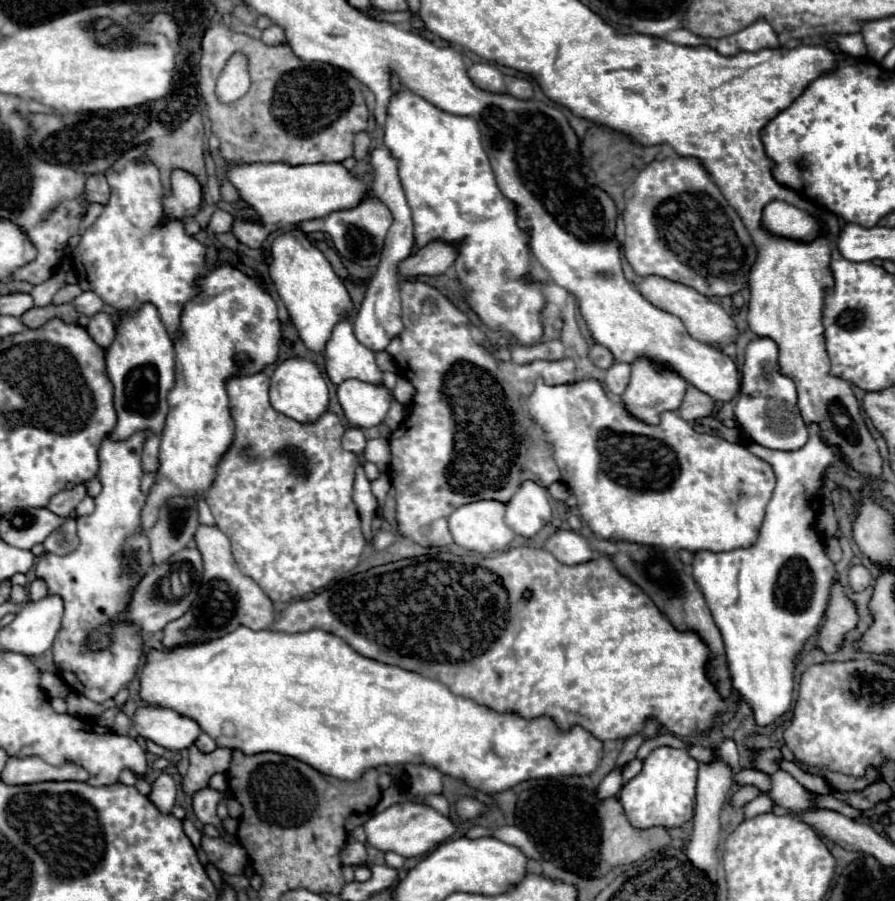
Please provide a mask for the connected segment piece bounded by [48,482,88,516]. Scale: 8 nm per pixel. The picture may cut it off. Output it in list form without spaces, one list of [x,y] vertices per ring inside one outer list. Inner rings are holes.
[[[86,482],[76,484],[72,490],[62,490],[60,494],[56,494],[50,500],[48,508],[54,514],[58,514],[58,516],[70,516],[70,512],[74,512],[74,508],[86,498],[86,494],[88,494],[86,490],[88,490],[88,484]]]

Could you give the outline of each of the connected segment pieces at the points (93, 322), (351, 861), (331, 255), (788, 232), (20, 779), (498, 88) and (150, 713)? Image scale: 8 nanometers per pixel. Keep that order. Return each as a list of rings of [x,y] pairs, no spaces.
[[[98,312],[98,316],[92,316],[88,322],[88,332],[92,334],[92,338],[100,344],[100,346],[110,346],[110,342],[114,340],[114,322],[110,318],[110,314],[106,312]]]
[[[348,836],[346,846],[344,846],[342,854],[340,854],[340,860],[342,860],[344,866],[358,866],[358,864],[362,864],[366,860],[366,846],[362,842],[358,842],[356,838]]]
[[[318,242],[318,248],[326,254],[326,258],[330,260],[330,264],[332,264],[332,268],[334,268],[334,272],[340,276],[340,278],[346,278],[348,274],[346,274],[346,268],[342,266],[342,262],[340,262],[340,256],[332,250],[332,248],[328,248],[326,246],[326,242]]]
[[[770,202],[764,208],[762,224],[766,230],[770,230],[776,236],[794,238],[794,240],[812,240],[820,232],[820,222],[810,216],[808,212],[786,204],[786,202]]]
[[[38,756],[10,758],[2,772],[2,780],[6,784],[34,784],[34,782],[46,782],[46,780],[86,782],[88,778],[90,778],[90,774],[74,762],[64,762],[62,766],[52,766]]]
[[[488,62],[472,64],[468,68],[468,76],[482,90],[488,90],[488,92],[504,92],[502,72],[494,64],[488,64]]]
[[[142,706],[132,716],[132,726],[140,736],[154,740],[166,750],[186,750],[202,734],[194,720],[170,708]]]

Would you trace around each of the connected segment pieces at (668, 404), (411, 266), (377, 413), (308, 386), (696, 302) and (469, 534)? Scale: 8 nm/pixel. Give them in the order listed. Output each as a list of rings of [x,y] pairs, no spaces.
[[[646,356],[636,358],[630,366],[632,366],[632,378],[630,378],[630,384],[628,384],[626,392],[622,394],[622,402],[626,404],[626,408],[636,418],[640,418],[640,420],[644,420],[648,424],[658,424],[660,414],[664,410],[676,410],[680,406],[688,382],[680,374],[676,374],[672,368],[658,366]]]
[[[432,242],[426,248],[416,250],[412,256],[398,264],[398,274],[420,276],[420,274],[444,274],[456,258],[456,248],[444,242]]]
[[[344,380],[338,386],[338,400],[352,426],[378,426],[386,416],[392,396],[384,384],[370,384],[362,380]]]
[[[288,358],[278,364],[272,374],[270,404],[276,412],[294,418],[298,422],[314,422],[328,408],[328,388],[316,364],[304,358]]]
[[[646,276],[642,282],[636,284],[638,292],[648,300],[652,302],[656,308],[664,310],[664,312],[670,312],[674,316],[678,316],[684,326],[688,328],[690,336],[694,336],[696,340],[700,342],[706,342],[706,344],[728,344],[728,342],[734,342],[736,336],[738,336],[738,330],[734,326],[734,320],[722,310],[720,304],[708,300],[706,296],[702,296],[700,292],[696,292],[694,288],[688,288],[684,284],[678,284],[678,282],[672,282],[672,280],[666,280],[662,276]]]
[[[478,500],[474,504],[464,504],[462,508],[454,510],[452,516],[448,518],[448,526],[454,536],[454,542],[466,550],[480,554],[504,550],[514,538],[514,530],[506,524],[504,514],[506,514],[506,504],[498,500]]]

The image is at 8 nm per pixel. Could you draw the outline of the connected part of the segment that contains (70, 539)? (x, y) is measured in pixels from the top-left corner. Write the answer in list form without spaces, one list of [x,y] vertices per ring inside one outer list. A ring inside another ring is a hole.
[[[68,520],[68,524],[64,524],[62,528],[58,528],[56,532],[52,532],[46,540],[44,540],[44,548],[46,552],[52,552],[52,554],[70,554],[78,548],[80,540],[76,536],[76,520]]]

